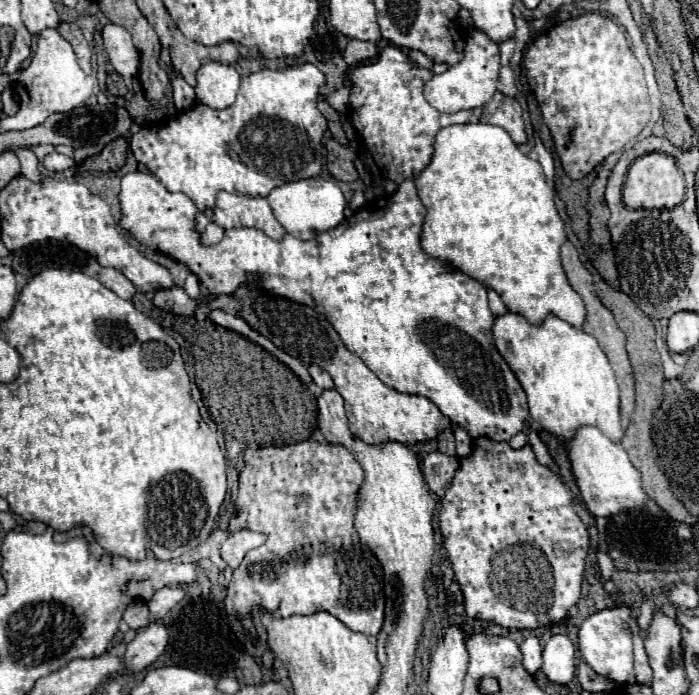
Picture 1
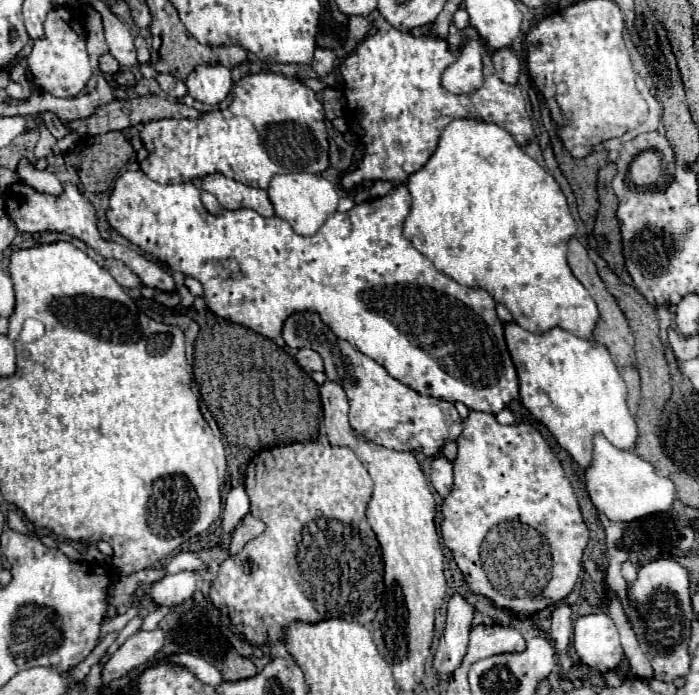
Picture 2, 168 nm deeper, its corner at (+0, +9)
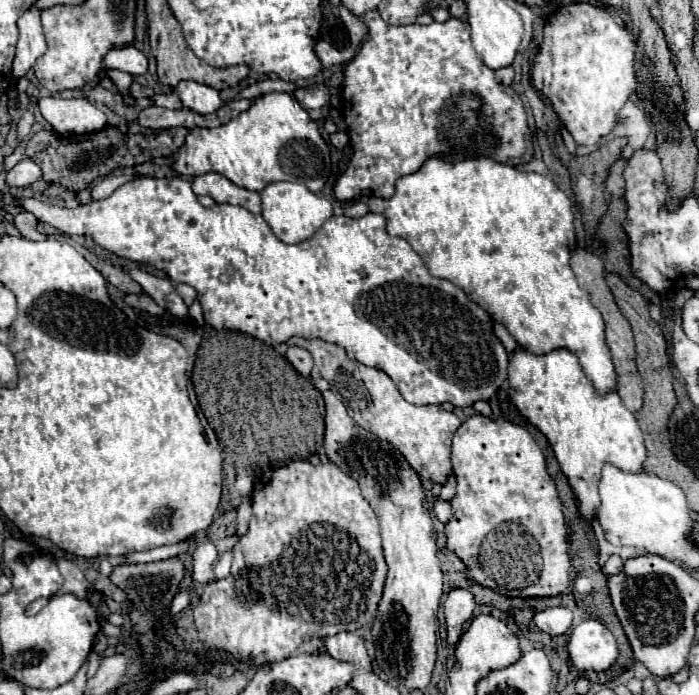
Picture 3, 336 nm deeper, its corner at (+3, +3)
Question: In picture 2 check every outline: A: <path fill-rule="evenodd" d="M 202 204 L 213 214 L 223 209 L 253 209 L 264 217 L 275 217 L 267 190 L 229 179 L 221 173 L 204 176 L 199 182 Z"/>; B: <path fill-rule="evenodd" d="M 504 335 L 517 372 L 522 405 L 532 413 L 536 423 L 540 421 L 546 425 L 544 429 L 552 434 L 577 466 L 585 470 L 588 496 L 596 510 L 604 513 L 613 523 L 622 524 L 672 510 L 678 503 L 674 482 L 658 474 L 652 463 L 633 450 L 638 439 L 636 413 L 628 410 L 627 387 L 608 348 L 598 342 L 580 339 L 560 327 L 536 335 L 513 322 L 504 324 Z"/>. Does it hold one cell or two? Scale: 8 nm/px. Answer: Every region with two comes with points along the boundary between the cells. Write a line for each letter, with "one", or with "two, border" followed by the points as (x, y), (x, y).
A: two, border (201, 190), (210, 192), (222, 207)
B: two, border (633, 450), (617, 448), (602, 434), (598, 433), (592, 440), (592, 460), (587, 470)

